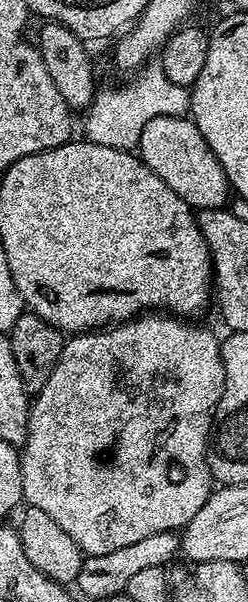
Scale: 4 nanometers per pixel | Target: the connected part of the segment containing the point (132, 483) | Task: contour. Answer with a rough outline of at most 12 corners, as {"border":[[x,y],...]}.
{"border":[[219,335],[67,337],[22,502],[104,556],[212,493]]}

